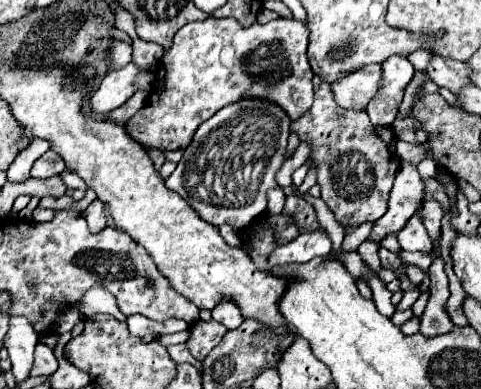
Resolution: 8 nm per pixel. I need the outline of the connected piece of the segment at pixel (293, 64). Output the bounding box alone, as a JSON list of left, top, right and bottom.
[126,17,314,149]

